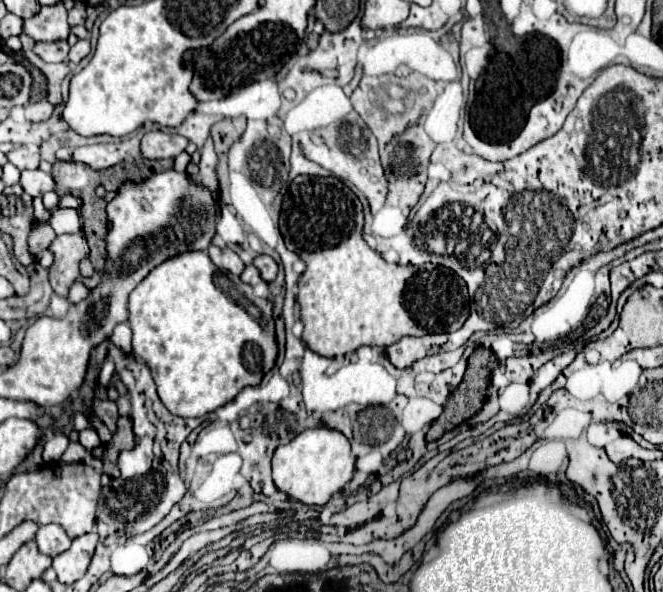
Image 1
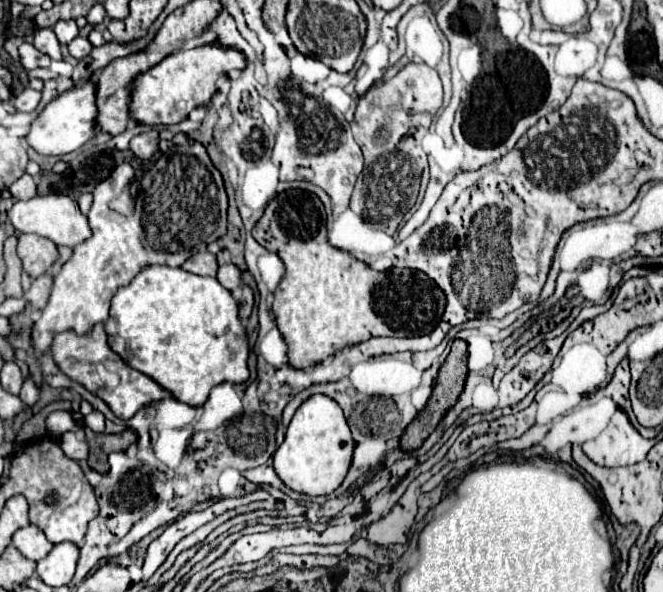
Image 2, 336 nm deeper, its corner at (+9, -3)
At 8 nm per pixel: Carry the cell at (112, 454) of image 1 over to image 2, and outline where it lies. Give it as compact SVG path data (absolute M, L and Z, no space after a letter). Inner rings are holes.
M85 427L85 439L91 447L89 449L89 467L99 473L107 473L109 471L107 455L111 451L125 451L131 443L135 443L137 435L131 429L125 429L123 433L107 435L107 433L93 433L89 427Z

